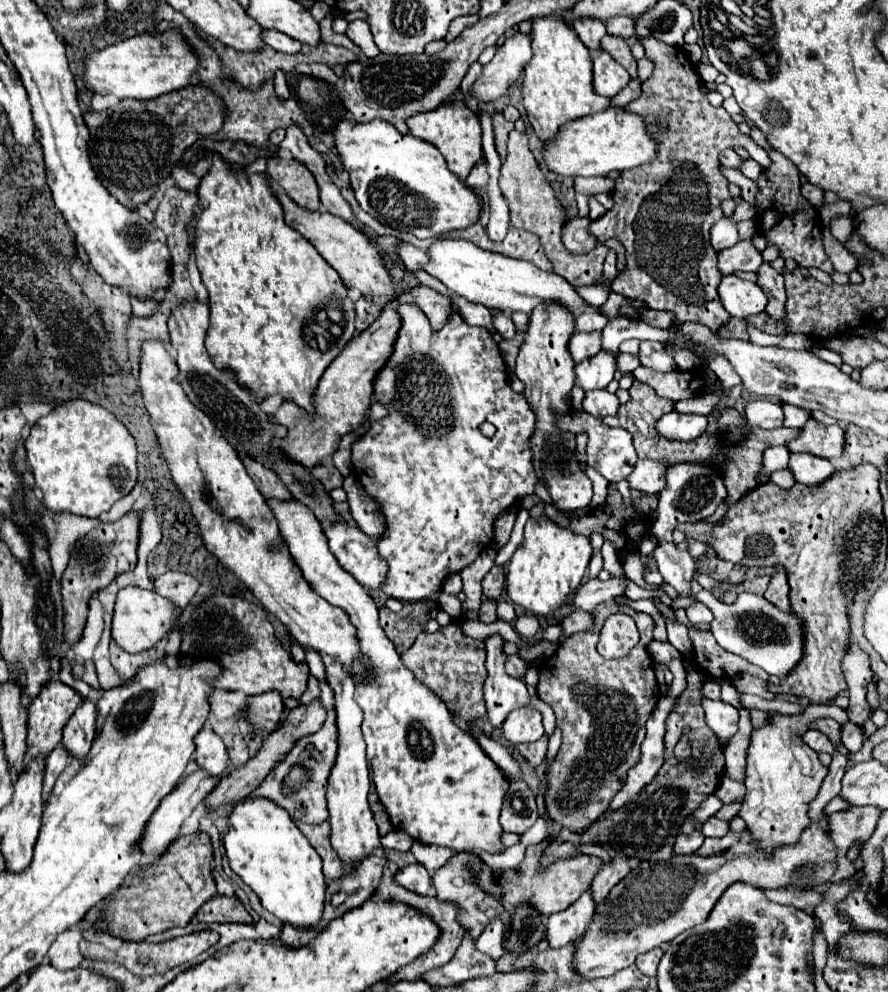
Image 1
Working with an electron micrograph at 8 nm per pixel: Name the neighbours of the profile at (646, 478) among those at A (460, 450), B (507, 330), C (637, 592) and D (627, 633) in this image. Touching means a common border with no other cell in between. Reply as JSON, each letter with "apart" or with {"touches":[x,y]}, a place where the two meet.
{"A":"apart","B":"apart","C":"apart","D":"apart"}

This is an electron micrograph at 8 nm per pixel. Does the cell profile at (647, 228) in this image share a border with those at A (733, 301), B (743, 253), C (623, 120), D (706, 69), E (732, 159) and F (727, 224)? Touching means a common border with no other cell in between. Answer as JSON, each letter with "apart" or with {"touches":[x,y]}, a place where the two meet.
{"A":{"touches":[720,299]},"B":{"touches":[717,264]},"C":{"touches":[648,134]},"D":{"touches":[697,72]},"E":{"touches":[721,152]},"F":{"touches":[709,236]}}

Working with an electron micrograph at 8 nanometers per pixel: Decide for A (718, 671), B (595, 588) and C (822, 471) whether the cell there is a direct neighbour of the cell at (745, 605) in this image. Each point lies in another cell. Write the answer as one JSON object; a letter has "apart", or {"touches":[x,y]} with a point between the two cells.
{"A":{"touches":[737,654]},"B":"apart","C":"apart"}

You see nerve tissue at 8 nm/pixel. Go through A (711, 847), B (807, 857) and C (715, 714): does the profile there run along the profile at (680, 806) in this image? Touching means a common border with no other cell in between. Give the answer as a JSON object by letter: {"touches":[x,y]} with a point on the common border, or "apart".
{"A":"apart","B":{"touches":[658,859]},"C":{"touches":[707,724]}}

